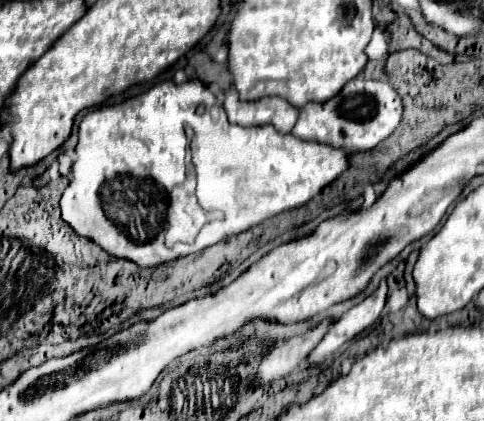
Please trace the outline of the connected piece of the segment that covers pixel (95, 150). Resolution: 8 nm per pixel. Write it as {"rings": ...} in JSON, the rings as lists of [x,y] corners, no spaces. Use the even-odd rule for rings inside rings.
{"rings":[[[197,79],[185,81],[181,85],[175,85],[173,81],[161,81],[139,97],[127,99],[113,107],[101,107],[101,109],[89,111],[79,127],[79,143],[75,149],[77,159],[72,166],[71,183],[61,197],[63,221],[77,235],[91,239],[93,243],[97,241],[97,245],[103,247],[111,257],[127,259],[127,261],[133,261],[141,269],[149,269],[149,267],[157,267],[173,259],[203,251],[219,241],[225,241],[231,235],[239,235],[255,225],[261,225],[263,221],[283,211],[303,207],[315,195],[319,195],[327,185],[331,185],[343,171],[349,169],[351,153],[347,149],[317,143],[317,141],[301,141],[293,135],[281,135],[273,127],[267,127],[267,125],[253,127],[253,129],[231,125],[223,109],[219,111],[219,117],[211,115],[213,103],[215,103],[215,95]],[[185,123],[193,129],[191,151],[193,151],[193,165],[197,173],[199,205],[205,211],[219,211],[223,219],[211,221],[209,225],[205,225],[193,245],[175,245],[173,249],[165,249],[161,225],[149,225],[145,221],[145,231],[129,231],[121,223],[119,225],[113,223],[105,215],[103,203],[99,199],[99,189],[105,181],[113,181],[115,177],[123,177],[123,175],[129,175],[141,181],[151,179],[163,191],[169,191],[171,187],[183,183],[185,181]]]}

